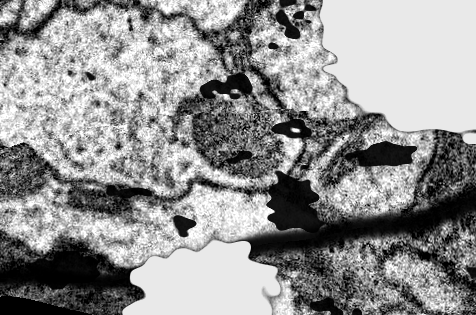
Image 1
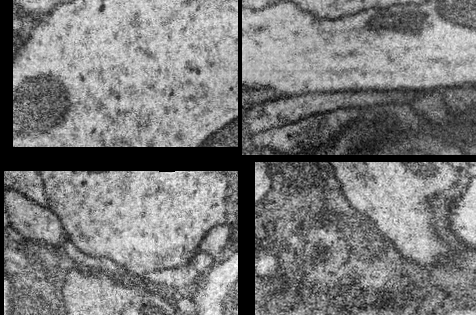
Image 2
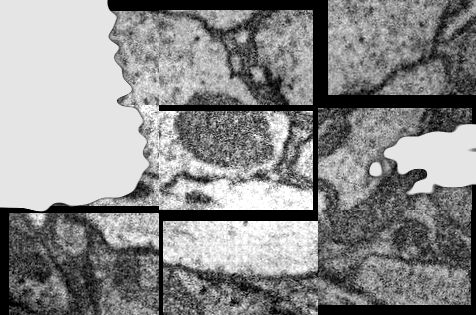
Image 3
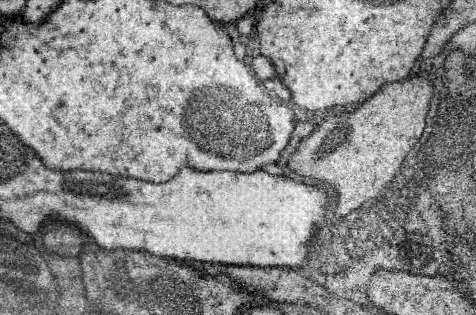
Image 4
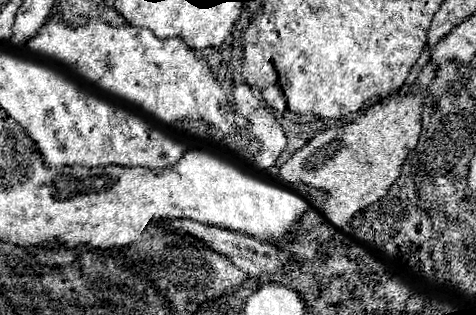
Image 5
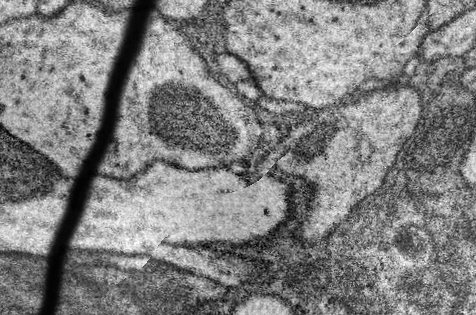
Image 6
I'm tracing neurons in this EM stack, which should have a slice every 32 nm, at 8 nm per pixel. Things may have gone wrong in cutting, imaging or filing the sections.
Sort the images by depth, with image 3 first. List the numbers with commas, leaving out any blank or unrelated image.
3, 4, 1, 5, 6, 2

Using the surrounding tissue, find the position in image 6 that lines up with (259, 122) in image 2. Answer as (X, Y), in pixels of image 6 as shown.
(216, 272)

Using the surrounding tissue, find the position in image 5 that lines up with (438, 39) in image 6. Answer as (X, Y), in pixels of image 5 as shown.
(440, 47)

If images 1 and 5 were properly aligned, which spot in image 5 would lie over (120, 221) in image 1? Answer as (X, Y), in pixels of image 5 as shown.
(108, 201)

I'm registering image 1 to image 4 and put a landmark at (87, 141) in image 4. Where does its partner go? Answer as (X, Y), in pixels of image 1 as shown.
(99, 154)

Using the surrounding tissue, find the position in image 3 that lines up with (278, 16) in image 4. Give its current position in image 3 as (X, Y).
(273, 26)

